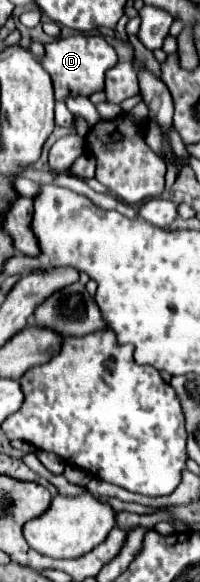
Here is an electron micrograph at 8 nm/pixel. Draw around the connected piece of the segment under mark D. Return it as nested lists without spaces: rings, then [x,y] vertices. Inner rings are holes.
[[[72,35],[66,39],[54,39],[44,45],[44,55],[38,59],[40,65],[50,73],[54,83],[56,101],[66,101],[68,95],[90,97],[104,89],[104,75],[118,63],[116,51],[100,35]]]

